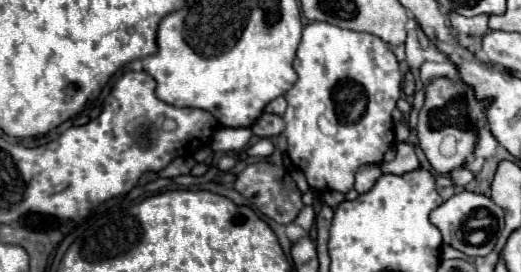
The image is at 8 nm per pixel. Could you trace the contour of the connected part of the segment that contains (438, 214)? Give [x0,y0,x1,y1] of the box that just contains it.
[431,191,505,255]

